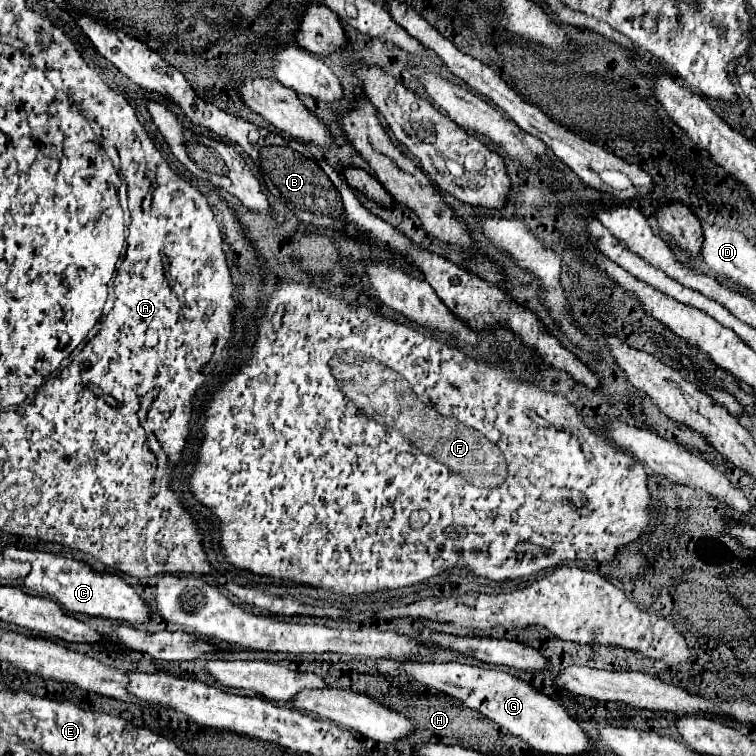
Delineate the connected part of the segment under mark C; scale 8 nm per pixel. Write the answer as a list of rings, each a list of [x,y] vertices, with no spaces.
[[[5,548],[1,552],[15,560],[27,560],[31,564],[31,572],[25,578],[25,588],[43,598],[51,598],[67,614],[83,614],[83,616],[105,618],[123,624],[145,624],[151,620],[151,606],[135,592],[135,588],[125,584],[123,578],[119,576],[97,574],[85,562],[67,560],[63,556],[55,556],[39,550]]]

